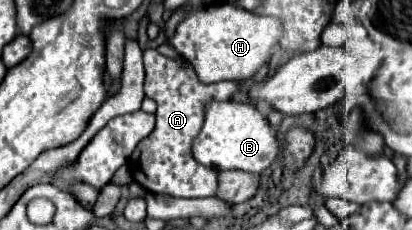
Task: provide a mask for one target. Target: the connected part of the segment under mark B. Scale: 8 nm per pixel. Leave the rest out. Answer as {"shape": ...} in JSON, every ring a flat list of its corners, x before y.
{"shape":[[212,103,206,109,206,121,200,135,194,139,192,153,198,163,214,167,218,171,226,169,242,169,250,173,262,173,266,167,276,161,282,151,282,143,270,121,248,103]]}

